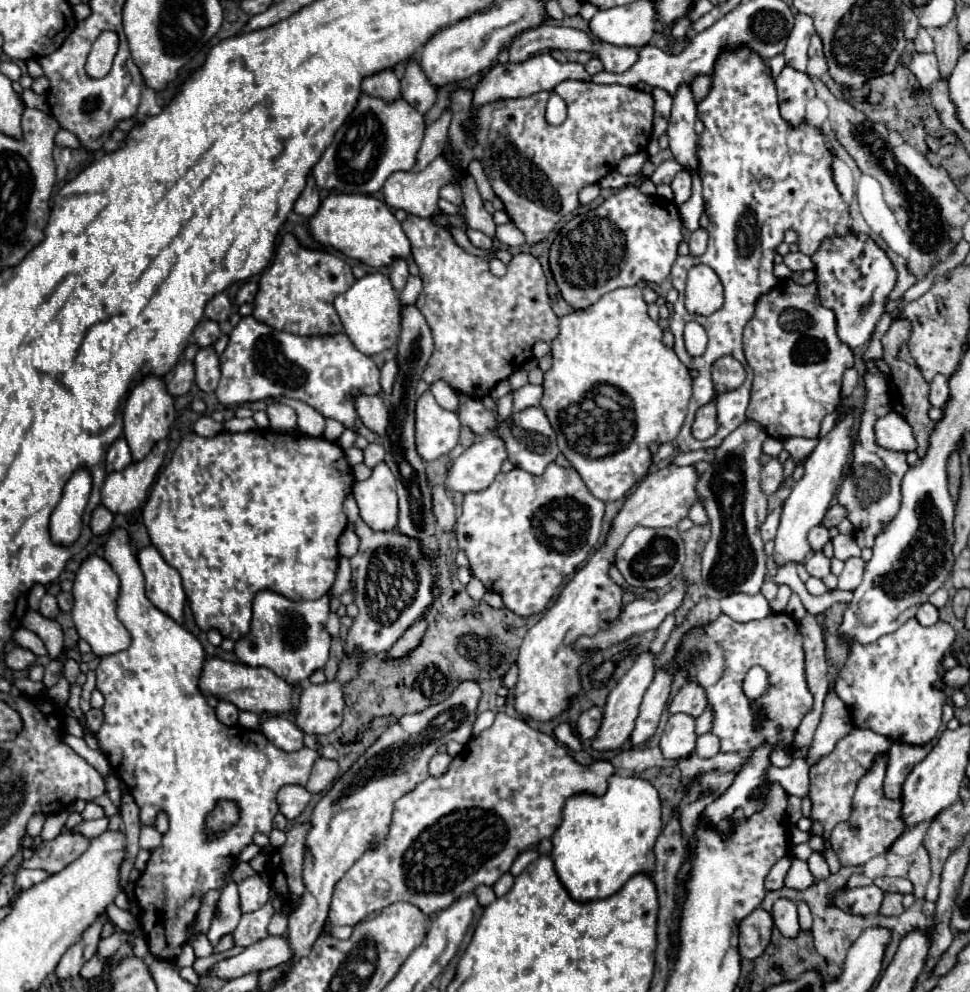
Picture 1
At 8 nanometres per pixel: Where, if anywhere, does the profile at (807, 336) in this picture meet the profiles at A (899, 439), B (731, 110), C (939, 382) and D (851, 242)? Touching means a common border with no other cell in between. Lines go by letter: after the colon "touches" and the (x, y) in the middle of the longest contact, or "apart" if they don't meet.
A: apart
B: touches (743, 350)
C: apart
D: touches (834, 318)

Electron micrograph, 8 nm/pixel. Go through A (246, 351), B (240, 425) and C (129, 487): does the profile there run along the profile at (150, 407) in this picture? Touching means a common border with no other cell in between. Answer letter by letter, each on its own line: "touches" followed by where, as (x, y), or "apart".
A: apart
B: apart
C: touches (150, 450)

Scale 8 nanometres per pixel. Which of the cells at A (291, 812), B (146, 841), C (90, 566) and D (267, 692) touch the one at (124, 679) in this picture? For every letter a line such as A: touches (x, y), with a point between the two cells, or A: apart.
A: touches (280, 788)
B: touches (159, 843)
C: touches (115, 611)
D: touches (199, 676)

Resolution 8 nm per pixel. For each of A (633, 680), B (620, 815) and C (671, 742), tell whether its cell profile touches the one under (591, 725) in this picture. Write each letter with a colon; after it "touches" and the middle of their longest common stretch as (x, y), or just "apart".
A: touches (600, 723)
B: apart
C: apart

